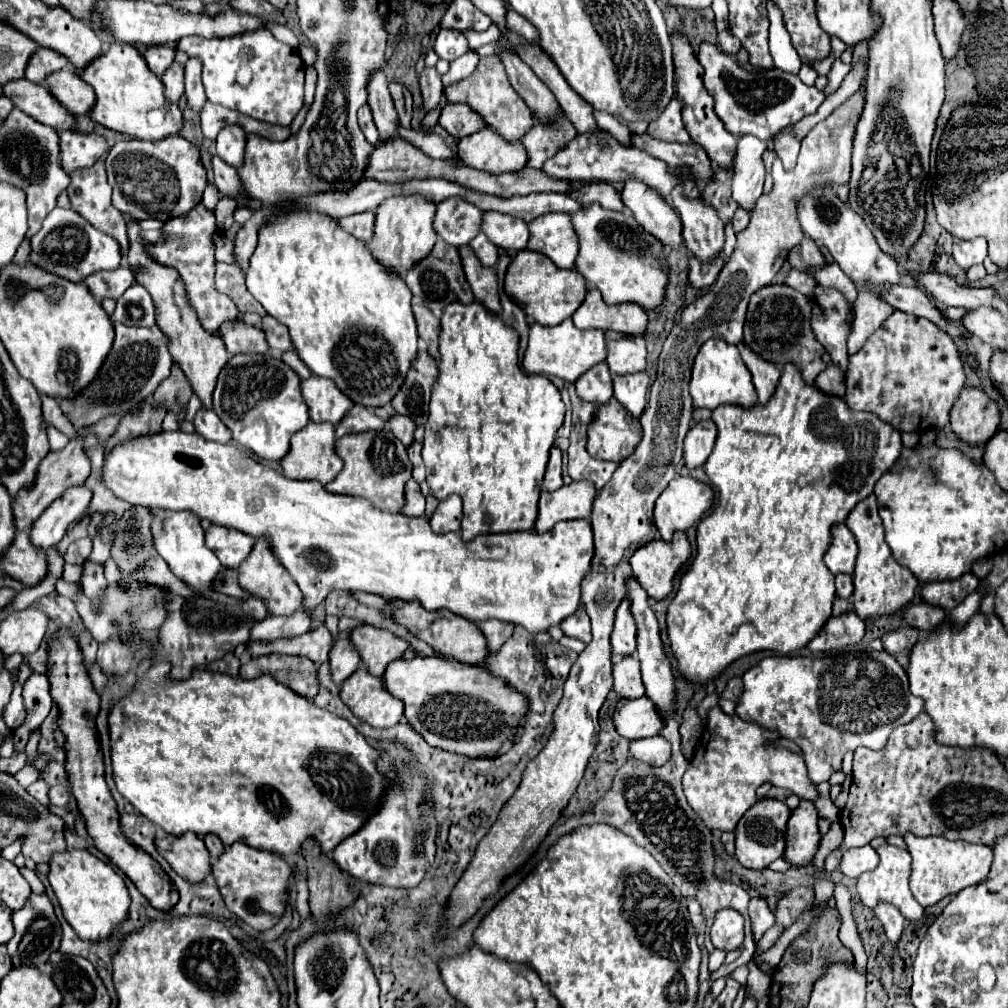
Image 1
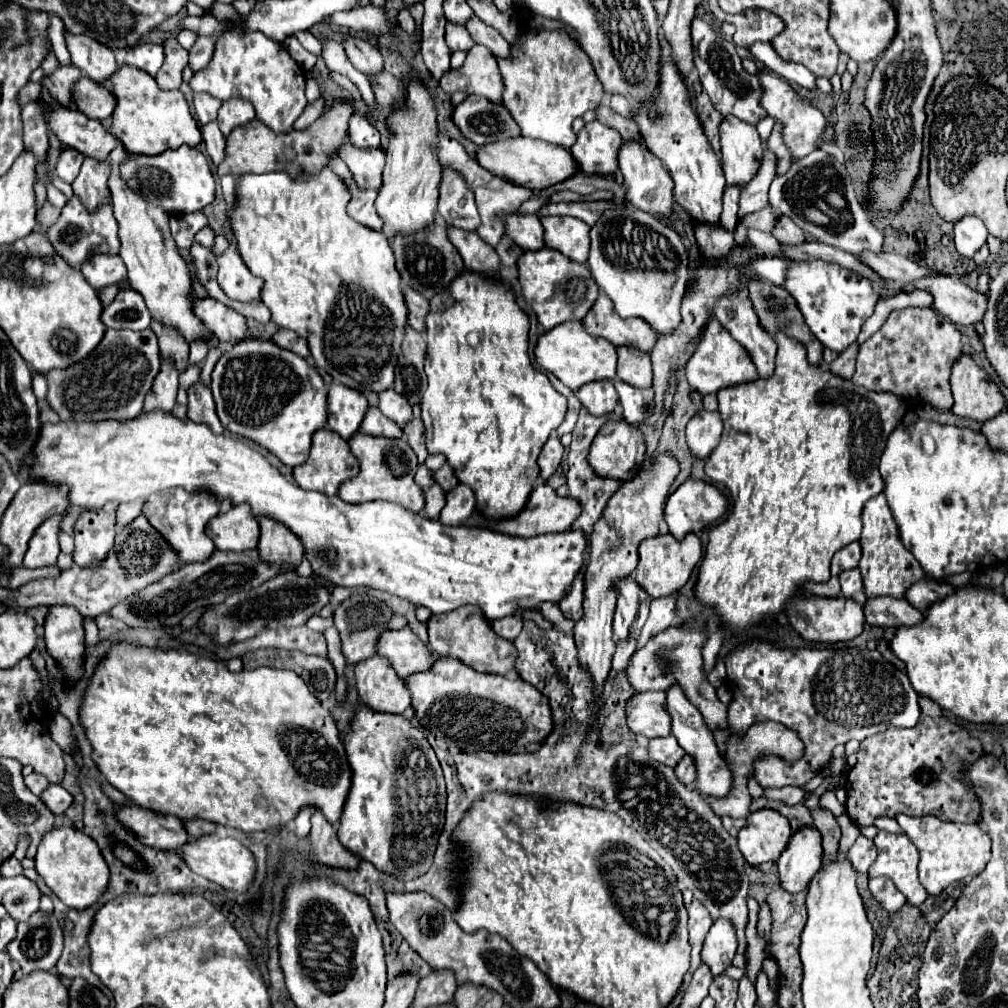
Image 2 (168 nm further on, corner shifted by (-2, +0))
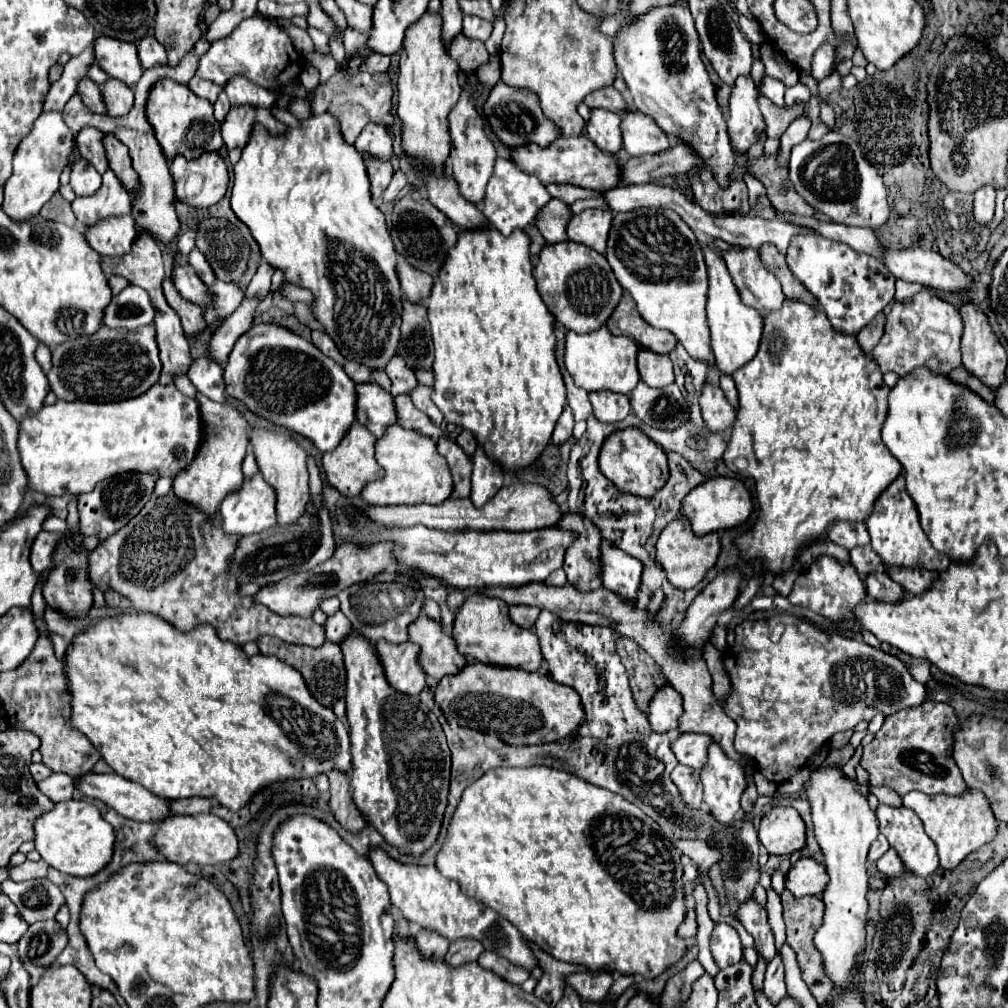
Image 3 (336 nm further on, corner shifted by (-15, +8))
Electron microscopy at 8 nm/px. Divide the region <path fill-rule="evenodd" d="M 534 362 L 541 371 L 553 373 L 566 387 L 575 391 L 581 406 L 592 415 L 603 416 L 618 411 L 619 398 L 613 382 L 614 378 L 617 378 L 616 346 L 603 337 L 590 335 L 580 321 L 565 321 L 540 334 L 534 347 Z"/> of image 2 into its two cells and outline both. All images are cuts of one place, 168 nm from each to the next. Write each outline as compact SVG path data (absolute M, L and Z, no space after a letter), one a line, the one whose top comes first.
M565 321L540 334L534 347L534 362L541 371L553 373L571 391L596 380L617 378L616 346L603 337L590 335L580 321Z
M611 379L586 383L575 392L581 406L592 415L603 416L619 409L619 398Z

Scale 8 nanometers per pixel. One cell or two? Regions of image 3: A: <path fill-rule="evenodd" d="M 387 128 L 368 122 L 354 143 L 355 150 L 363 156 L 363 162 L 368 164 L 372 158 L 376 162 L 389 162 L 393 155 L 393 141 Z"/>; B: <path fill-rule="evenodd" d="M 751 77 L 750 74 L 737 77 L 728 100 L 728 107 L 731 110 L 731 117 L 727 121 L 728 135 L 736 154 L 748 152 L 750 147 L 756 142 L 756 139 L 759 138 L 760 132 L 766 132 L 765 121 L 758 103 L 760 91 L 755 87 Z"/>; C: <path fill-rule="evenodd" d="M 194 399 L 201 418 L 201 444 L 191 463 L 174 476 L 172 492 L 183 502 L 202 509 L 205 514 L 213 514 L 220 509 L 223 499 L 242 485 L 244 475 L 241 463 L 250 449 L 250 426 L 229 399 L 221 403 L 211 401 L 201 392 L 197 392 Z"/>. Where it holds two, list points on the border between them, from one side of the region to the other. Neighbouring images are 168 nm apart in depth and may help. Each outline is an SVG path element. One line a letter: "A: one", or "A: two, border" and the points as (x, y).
A: one
B: one
C: one

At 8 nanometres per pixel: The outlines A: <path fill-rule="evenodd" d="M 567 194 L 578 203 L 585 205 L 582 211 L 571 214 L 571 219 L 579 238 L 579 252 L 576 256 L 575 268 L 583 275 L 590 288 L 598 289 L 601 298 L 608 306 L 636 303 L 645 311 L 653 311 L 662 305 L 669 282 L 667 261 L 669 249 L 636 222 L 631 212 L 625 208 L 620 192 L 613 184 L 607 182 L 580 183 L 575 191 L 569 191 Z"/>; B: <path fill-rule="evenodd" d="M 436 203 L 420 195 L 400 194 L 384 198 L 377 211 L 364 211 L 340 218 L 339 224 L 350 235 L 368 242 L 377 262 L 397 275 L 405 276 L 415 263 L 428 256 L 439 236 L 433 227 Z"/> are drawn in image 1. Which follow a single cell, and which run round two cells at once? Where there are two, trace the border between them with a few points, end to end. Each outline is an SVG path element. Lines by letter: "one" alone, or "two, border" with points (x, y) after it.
A: two, border (585, 206), (591, 202), (597, 202), (606, 209), (625, 209)
B: two, border (375, 212), (373, 234), (369, 242)

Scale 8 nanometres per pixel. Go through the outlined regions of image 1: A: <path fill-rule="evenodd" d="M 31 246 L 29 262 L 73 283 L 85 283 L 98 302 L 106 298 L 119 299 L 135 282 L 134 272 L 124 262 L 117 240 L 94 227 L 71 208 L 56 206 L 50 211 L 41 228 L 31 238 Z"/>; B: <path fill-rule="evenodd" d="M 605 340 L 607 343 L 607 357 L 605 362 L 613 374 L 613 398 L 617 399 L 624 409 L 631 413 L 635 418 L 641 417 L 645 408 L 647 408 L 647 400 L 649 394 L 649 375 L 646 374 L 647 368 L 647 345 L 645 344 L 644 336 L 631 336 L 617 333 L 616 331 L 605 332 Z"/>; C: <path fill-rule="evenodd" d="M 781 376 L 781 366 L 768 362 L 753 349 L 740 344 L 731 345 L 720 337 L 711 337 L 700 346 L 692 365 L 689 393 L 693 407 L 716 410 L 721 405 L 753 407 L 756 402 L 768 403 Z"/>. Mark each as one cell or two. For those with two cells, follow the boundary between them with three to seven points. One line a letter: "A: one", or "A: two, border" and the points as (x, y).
A: two, border (124, 262), (113, 269), (93, 271), (83, 281)
B: two, border (644, 372), (616, 374), (613, 376)
C: two, border (737, 345), (741, 360), (751, 375), (757, 401)

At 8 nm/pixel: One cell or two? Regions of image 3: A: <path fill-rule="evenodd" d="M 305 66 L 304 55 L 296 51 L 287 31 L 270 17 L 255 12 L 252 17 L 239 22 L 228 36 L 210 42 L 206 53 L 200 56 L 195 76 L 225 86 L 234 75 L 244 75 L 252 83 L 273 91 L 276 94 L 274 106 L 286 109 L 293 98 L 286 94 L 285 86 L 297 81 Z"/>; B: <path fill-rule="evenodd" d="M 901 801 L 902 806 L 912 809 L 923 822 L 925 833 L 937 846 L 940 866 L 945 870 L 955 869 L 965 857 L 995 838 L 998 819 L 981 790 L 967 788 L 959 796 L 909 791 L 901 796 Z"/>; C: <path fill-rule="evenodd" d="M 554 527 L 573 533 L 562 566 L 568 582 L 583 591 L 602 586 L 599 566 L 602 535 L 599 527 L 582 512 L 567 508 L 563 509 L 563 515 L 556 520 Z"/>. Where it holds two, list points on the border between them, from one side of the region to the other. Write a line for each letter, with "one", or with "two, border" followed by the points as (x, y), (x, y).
A: one
B: one
C: one

